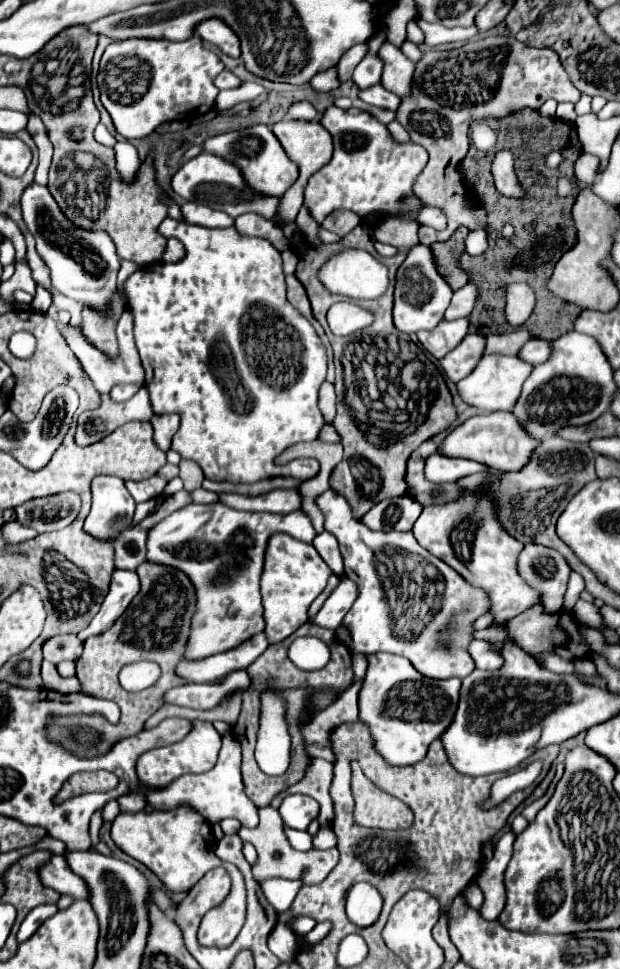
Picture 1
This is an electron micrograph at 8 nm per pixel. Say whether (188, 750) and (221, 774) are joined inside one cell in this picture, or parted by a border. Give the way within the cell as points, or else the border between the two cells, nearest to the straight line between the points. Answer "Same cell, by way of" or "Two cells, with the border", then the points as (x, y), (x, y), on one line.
Two cells, with the border (147, 790), (160, 790), (177, 781), (181, 776), (200, 774), (212, 770), (217, 763), (222, 746), (222, 735)

